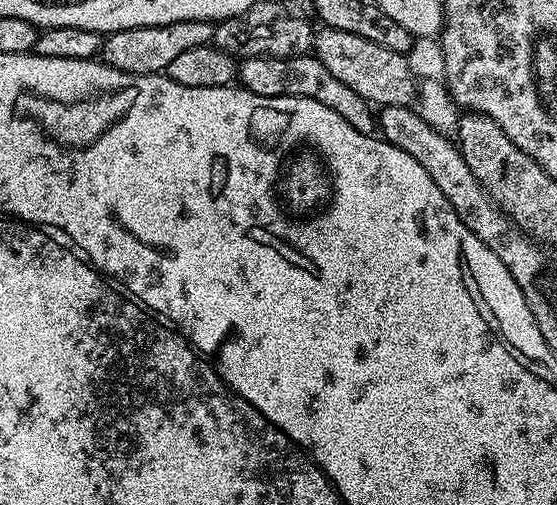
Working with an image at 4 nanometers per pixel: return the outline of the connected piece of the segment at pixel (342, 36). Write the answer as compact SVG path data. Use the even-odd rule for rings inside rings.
M321 28L314 37L314 56L322 62L326 71L330 71L330 75L334 75L334 79L342 79L350 91L358 91L358 95L373 106L411 106L417 100L418 78L411 73L405 54L390 51L390 47L382 47L370 39L362 39L362 35Z

